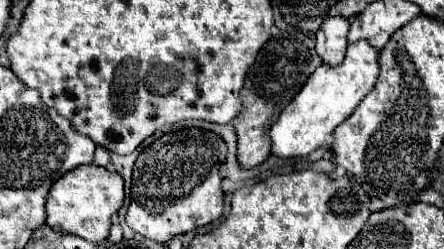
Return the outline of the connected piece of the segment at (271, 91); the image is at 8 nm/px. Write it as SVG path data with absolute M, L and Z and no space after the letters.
M277 31L257 53L253 67L249 69L243 89L241 101L243 109L235 117L233 127L237 133L237 163L241 169L251 169L261 165L269 157L271 139L269 127L281 115L285 105L301 91L309 75L321 65L315 53L315 41L305 31Z

